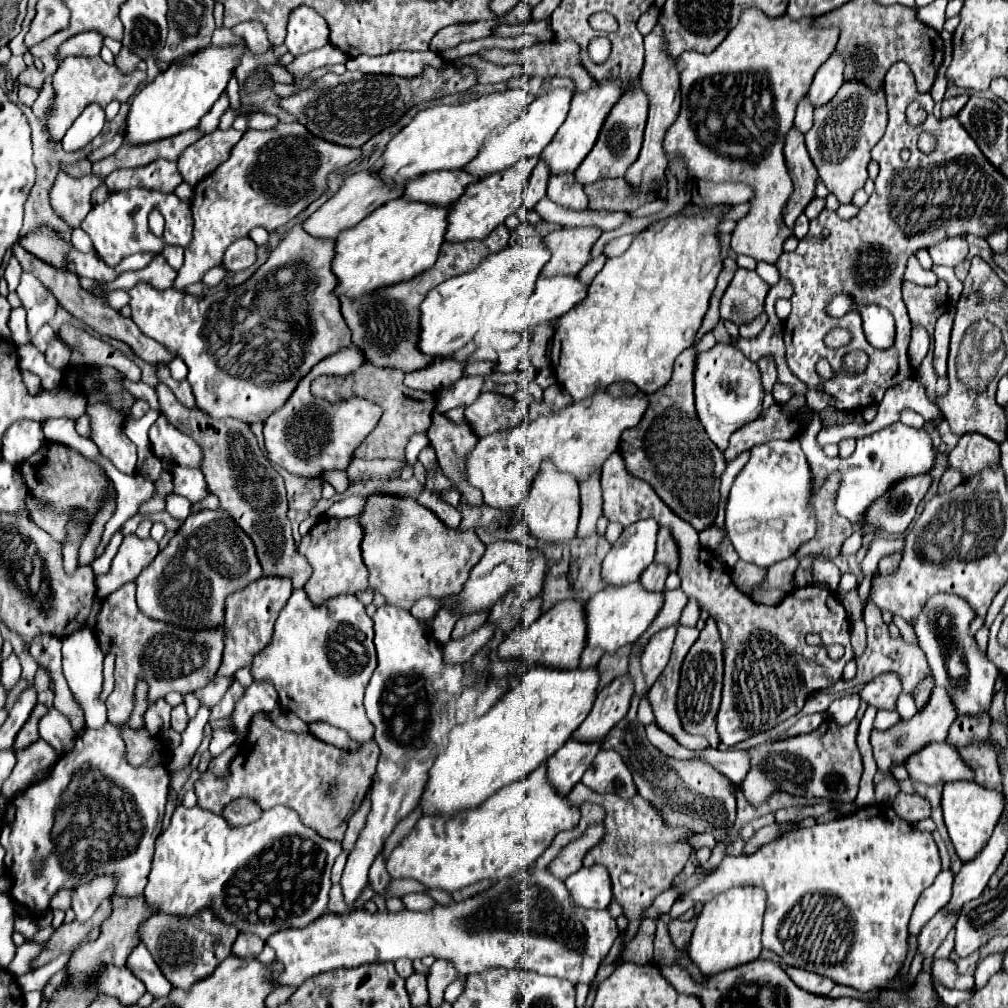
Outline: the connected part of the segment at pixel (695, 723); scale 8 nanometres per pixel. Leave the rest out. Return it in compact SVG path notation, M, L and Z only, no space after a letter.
M707 620L705 628L701 630L699 640L691 646L681 668L677 712L679 712L685 732L705 736L711 748L717 748L721 742L717 734L717 712L721 704L721 686L723 686L723 644L721 644L715 620Z

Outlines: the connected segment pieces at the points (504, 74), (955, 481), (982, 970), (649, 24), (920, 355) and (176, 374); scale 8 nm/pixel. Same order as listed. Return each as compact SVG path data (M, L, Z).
M475 56L475 60L473 60L473 64L475 64L477 70L479 70L479 82L481 82L481 84L487 84L487 82L507 82L507 80L511 80L511 78L523 74L523 68L519 68L519 66L495 68L495 64L487 64L487 60L477 58L477 56Z
M947 468L947 472L943 474L943 478L941 478L941 482L939 482L939 492L943 494L943 492L947 492L947 490L951 490L951 488L963 484L963 482L965 482L965 478L963 478L963 474L961 474L959 470Z
M1002 953L993 954L993 956L987 956L987 958L979 960L979 966L977 966L977 972L975 972L975 984L985 984L991 974L995 974L997 970L1001 970L1002 962Z
M653 5L653 8L651 8L651 10L648 10L645 12L645 14L641 15L639 22L637 22L637 28L643 36L651 32L657 23L659 15L660 9L655 5Z
M911 324L911 344L909 344L909 360L911 360L911 366L917 370L921 360L925 358L929 350L929 334L923 326L917 326L917 324Z
M175 358L173 362L169 362L167 368L171 372L171 378L175 378L175 380L185 380L187 378L187 366L183 364L181 358Z

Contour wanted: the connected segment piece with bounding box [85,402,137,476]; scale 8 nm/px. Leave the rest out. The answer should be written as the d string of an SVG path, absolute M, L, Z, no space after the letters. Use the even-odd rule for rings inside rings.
M107 402L87 404L87 416L91 420L91 440L99 452L109 458L123 474L137 474L137 448L123 434L123 416Z

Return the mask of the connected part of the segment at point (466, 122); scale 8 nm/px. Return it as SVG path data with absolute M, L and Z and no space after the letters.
M505 90L487 94L469 102L461 102L455 106L429 106L411 120L399 134L391 138L383 156L379 174L385 180L393 180L395 184L405 184L415 176L427 174L431 170L459 170L469 164L485 144L485 138L503 122L503 116L515 106L529 106L535 100L535 94L527 90Z

